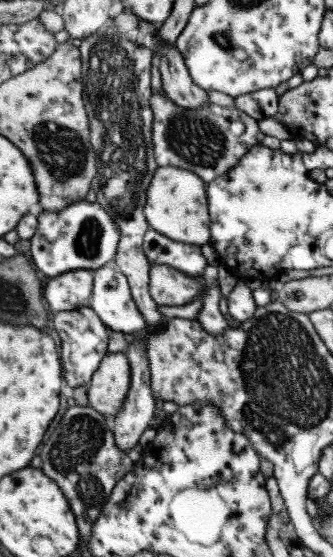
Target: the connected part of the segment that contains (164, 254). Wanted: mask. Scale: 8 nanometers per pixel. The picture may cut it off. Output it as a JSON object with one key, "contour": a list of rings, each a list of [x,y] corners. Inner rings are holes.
{"contour":[[[150,228],[144,233],[141,245],[151,265],[168,265],[189,277],[200,279],[207,265],[199,246],[174,242]]]}

